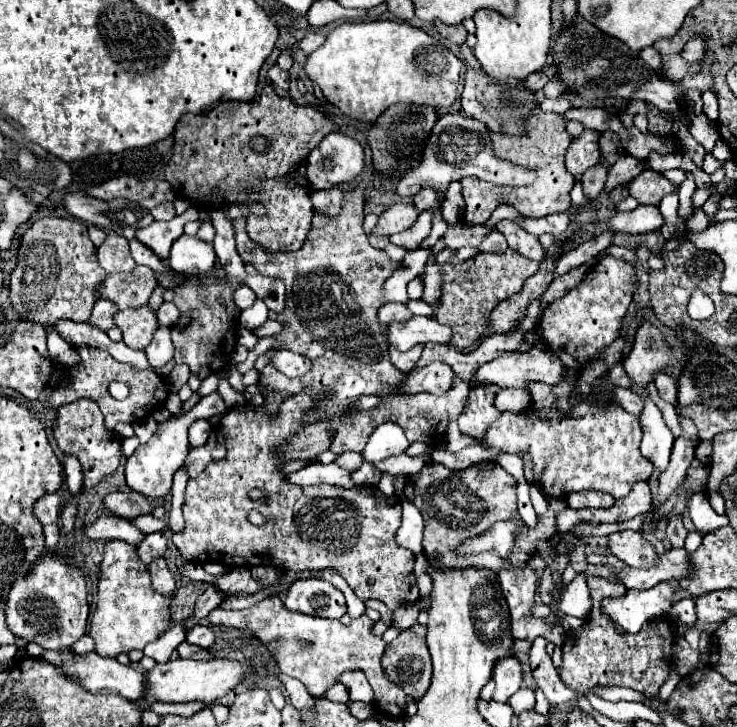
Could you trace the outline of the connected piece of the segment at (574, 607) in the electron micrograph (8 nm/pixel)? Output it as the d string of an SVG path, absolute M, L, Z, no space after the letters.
M582 573L578 574L575 579L567 586L567 592L563 592L559 610L563 614L571 614L577 618L587 616L592 607L592 599L589 588Z

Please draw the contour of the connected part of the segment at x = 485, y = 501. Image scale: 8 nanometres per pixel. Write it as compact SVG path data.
M485 462L471 466L461 472L447 470L443 464L427 464L421 472L407 476L405 496L413 502L425 518L425 536L423 536L423 554L431 560L433 566L441 570L455 568L477 568L477 560L461 558L455 554L455 548L471 536L477 536L477 524L485 532L497 520L513 518L517 510L515 498L515 478L505 472L495 462Z

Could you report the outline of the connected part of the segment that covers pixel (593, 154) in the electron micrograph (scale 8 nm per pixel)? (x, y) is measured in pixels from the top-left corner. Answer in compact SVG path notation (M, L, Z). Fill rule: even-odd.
M583 130L573 144L569 146L569 152L565 154L565 166L575 176L575 180L581 180L583 172L597 164L599 160L599 136L597 130Z

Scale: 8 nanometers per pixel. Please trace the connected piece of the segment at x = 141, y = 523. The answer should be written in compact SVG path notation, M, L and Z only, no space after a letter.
M147 514L147 516L139 516L133 520L137 524L137 528L143 528L145 534L153 534L153 532L161 532L167 524L163 518L155 518L153 514Z

